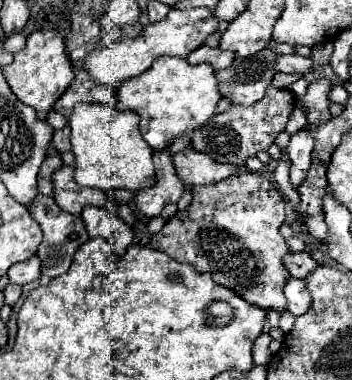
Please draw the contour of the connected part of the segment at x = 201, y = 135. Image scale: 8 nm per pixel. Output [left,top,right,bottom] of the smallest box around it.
[190,84,294,168]

